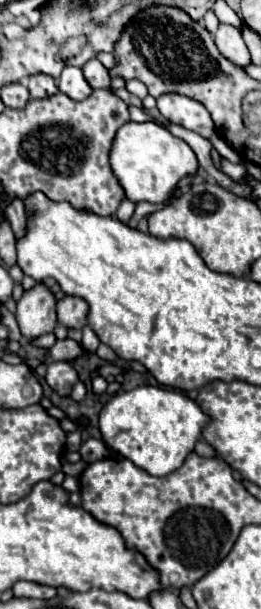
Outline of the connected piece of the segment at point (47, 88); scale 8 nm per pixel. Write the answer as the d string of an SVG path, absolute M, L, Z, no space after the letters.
M40 73L40 75L30 77L28 91L30 91L32 99L46 99L46 97L58 93L58 85L56 85L56 81L52 77Z

